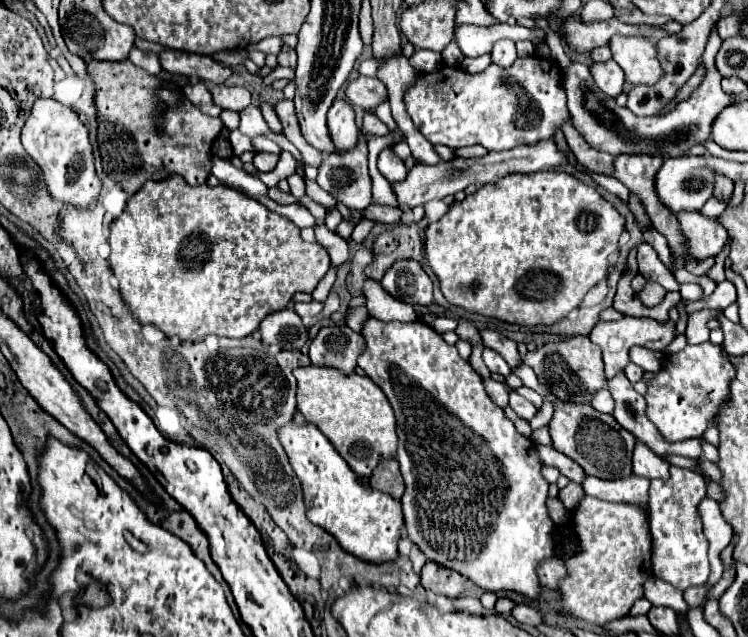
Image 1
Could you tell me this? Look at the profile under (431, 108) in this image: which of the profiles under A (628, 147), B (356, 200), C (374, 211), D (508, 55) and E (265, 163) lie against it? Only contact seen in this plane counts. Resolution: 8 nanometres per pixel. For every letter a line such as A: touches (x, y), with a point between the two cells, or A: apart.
A: touches (566, 104)
B: apart
C: apart
D: touches (502, 65)
E: apart

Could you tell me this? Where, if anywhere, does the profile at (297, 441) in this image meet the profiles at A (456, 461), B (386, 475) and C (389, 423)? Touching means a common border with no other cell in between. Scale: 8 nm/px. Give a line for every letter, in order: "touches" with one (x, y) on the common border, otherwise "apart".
A: touches (402, 512)
B: touches (382, 491)
C: touches (336, 450)

